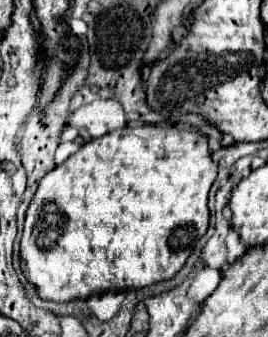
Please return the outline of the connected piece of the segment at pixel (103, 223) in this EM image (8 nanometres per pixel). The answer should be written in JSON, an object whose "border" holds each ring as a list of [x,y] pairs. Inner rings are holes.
{"border":[[[124,126],[120,130],[114,130],[106,136],[94,138],[86,142],[76,154],[72,154],[66,162],[50,170],[46,174],[30,200],[30,206],[26,210],[26,222],[24,232],[20,240],[20,268],[26,276],[26,280],[36,286],[38,296],[52,302],[70,302],[70,300],[86,300],[92,294],[104,294],[104,292],[122,292],[122,290],[138,290],[156,282],[164,282],[176,276],[176,272],[184,266],[188,256],[192,254],[196,242],[206,234],[210,224],[210,210],[208,210],[208,192],[212,182],[216,180],[216,164],[210,158],[208,150],[208,138],[198,130],[182,130],[176,126]]]}

